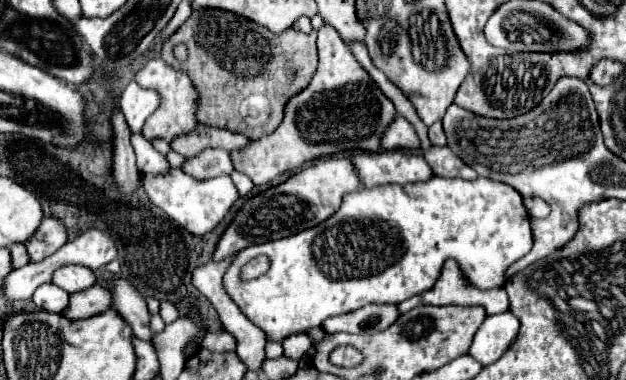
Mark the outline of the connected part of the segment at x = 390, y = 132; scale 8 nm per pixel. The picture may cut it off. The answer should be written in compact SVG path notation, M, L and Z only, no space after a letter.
M397 114L393 118L393 124L389 124L385 134L381 136L381 146L385 150L391 150L391 148L415 150L415 148L419 148L419 138L417 138L413 124L409 120L405 120L401 114Z

